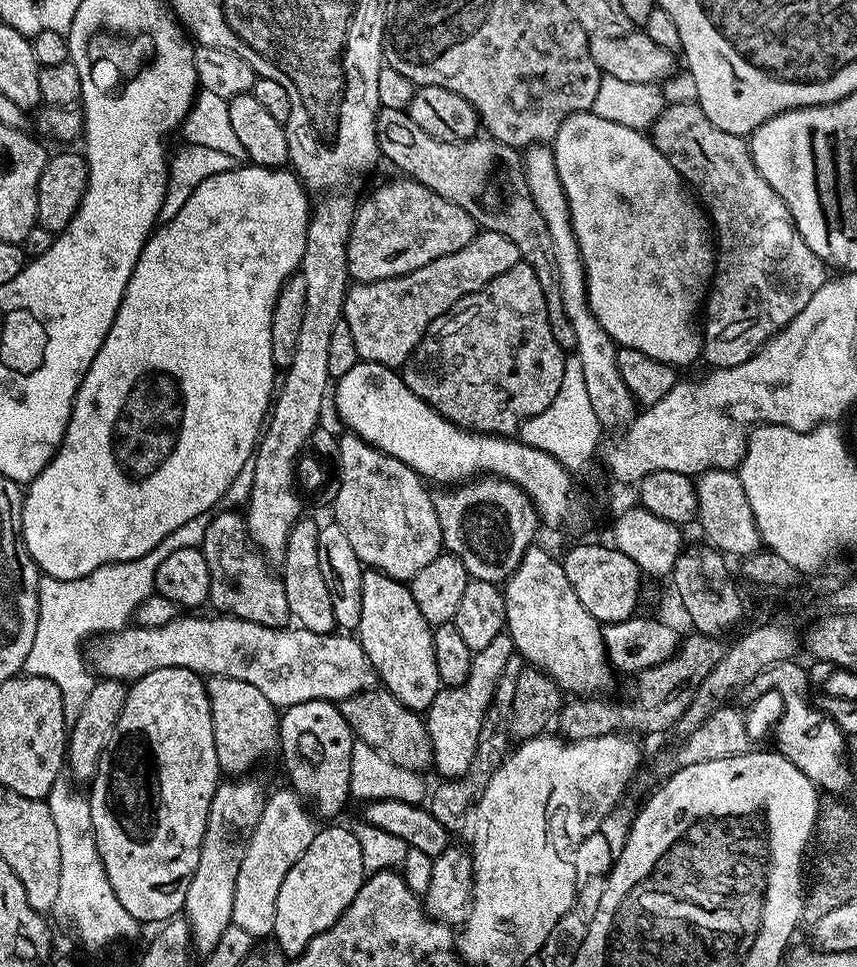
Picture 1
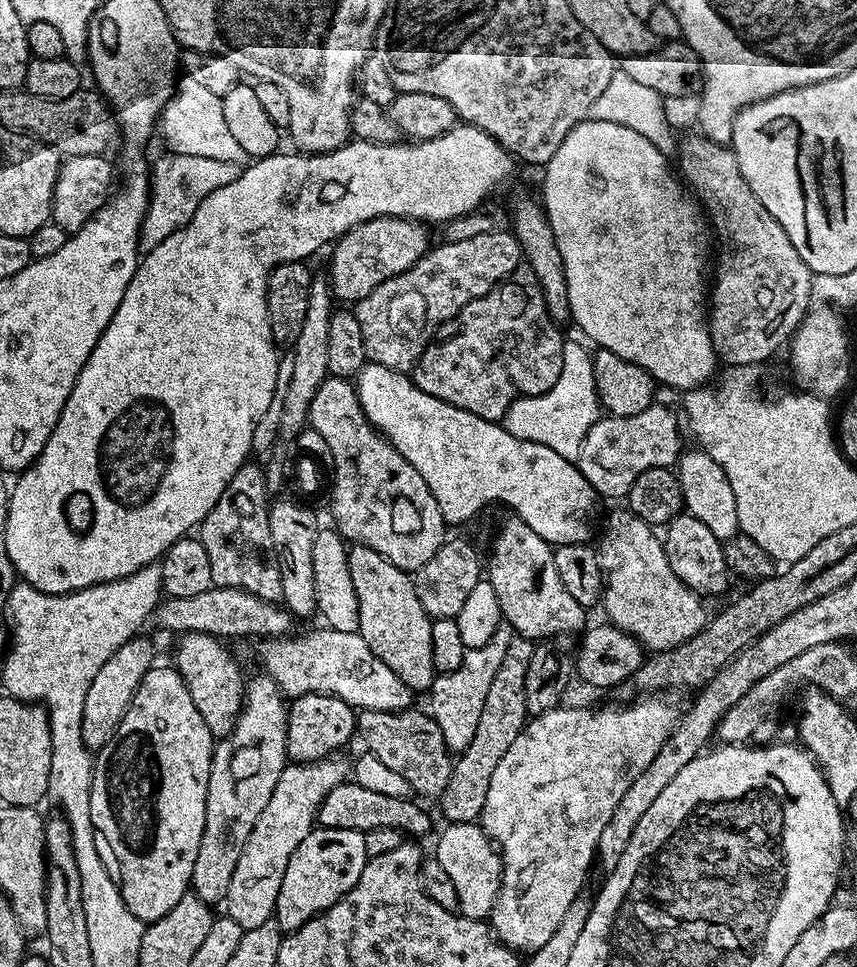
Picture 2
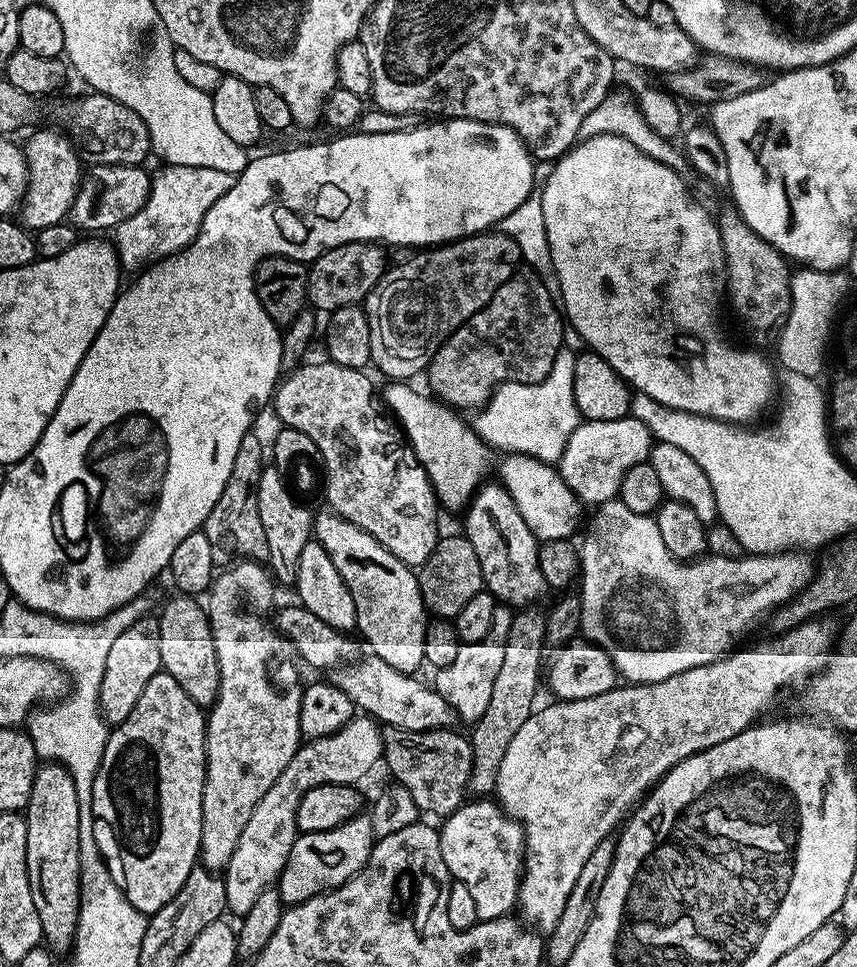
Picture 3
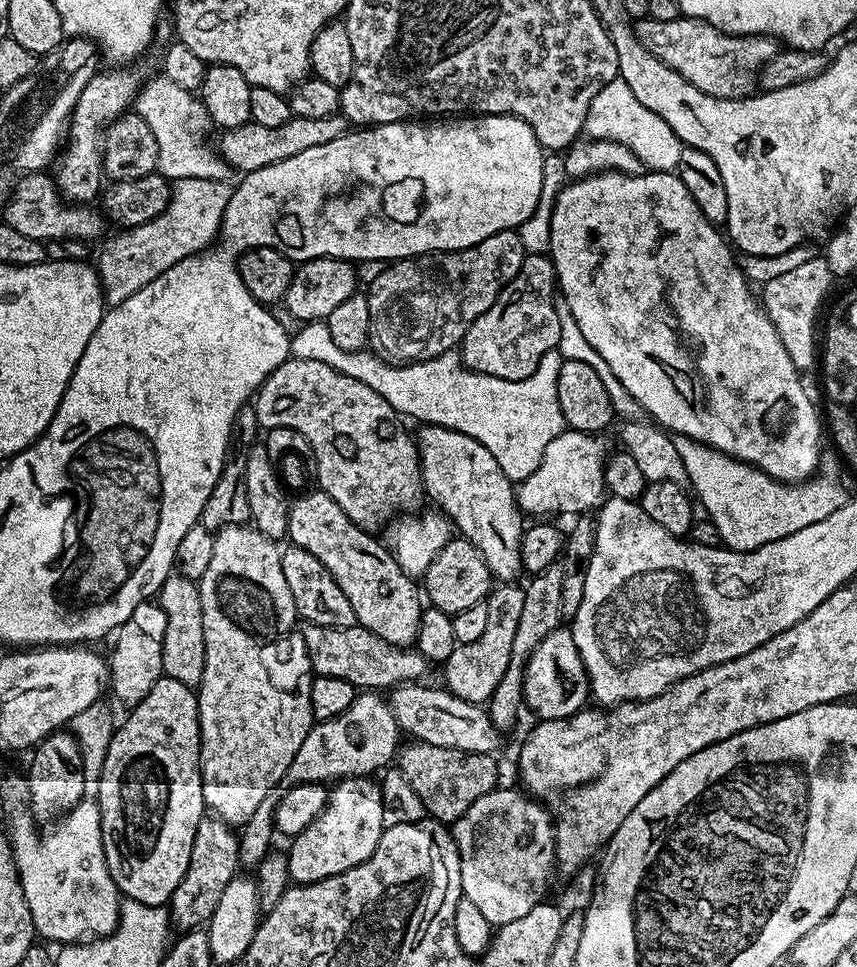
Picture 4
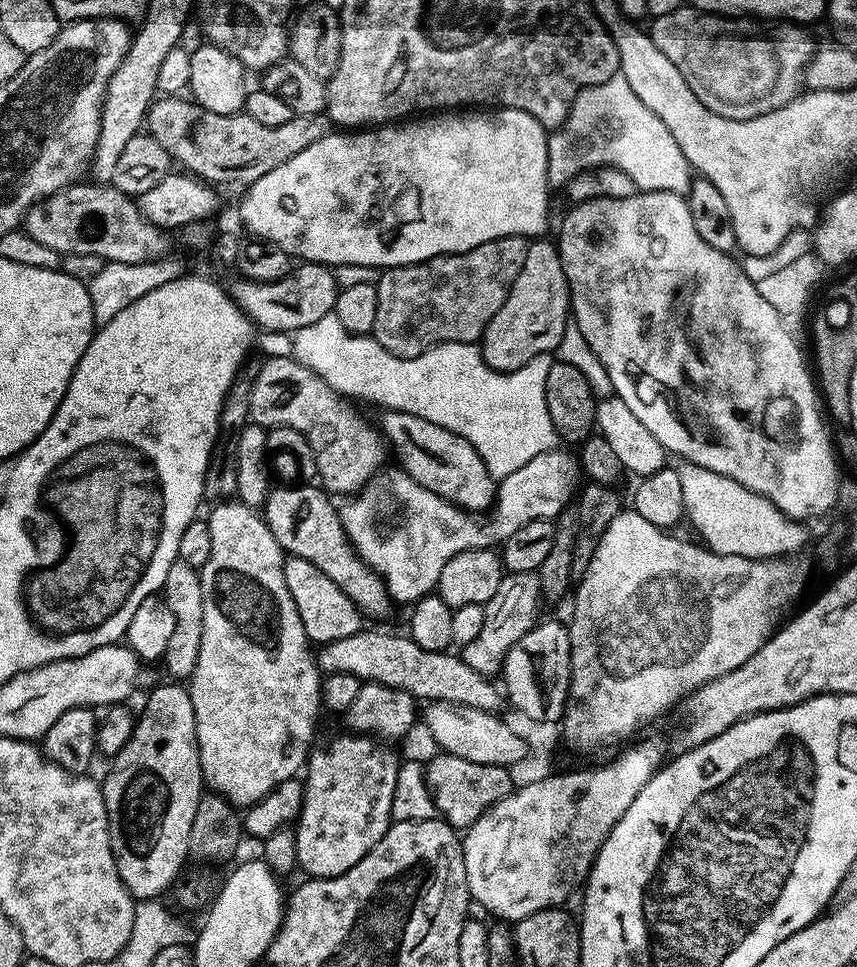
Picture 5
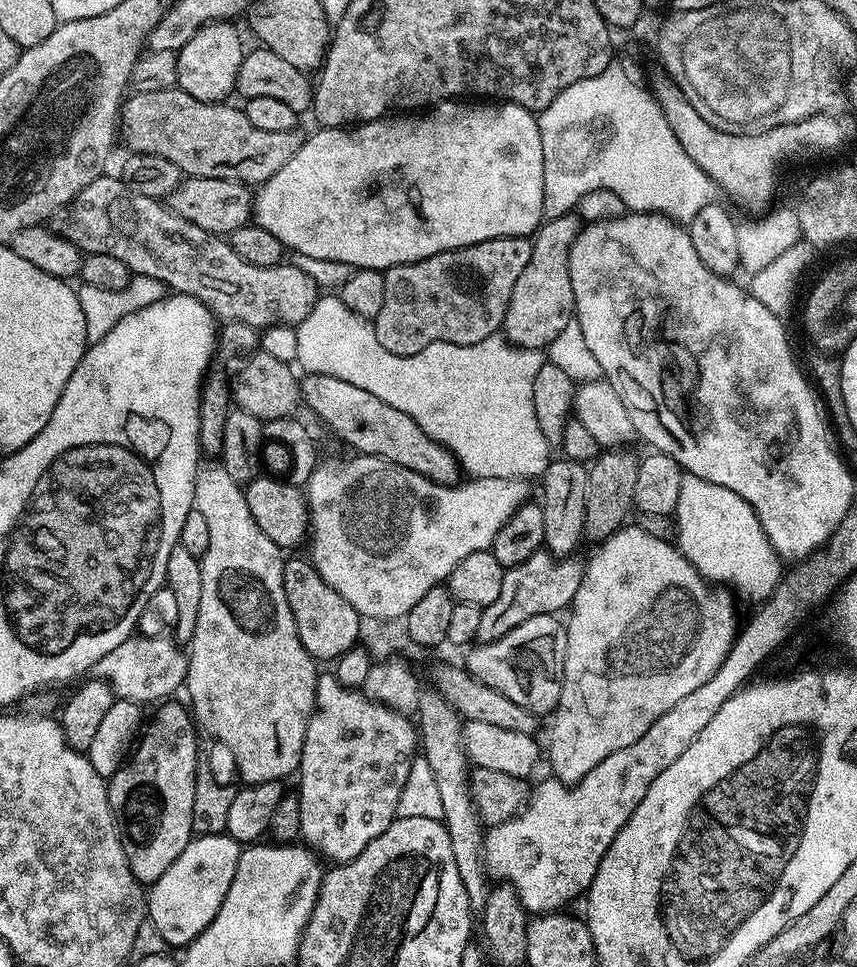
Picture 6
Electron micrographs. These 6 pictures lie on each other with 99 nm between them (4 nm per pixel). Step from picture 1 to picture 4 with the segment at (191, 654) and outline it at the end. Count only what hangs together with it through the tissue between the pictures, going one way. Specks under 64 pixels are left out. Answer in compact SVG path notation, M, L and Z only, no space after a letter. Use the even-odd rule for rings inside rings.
M427 683L397 684L390 692L392 713L401 733L408 732L413 741L430 742L430 746L446 746L467 752L495 753L500 744L501 729L494 726L481 705L458 698L453 692L440 688L427 688Z

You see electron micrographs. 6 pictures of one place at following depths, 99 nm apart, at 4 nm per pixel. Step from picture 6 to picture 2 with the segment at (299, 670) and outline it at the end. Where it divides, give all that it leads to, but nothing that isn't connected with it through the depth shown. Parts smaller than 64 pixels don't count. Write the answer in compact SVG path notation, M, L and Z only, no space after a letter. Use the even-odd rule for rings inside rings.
M257 674L253 680L251 677L247 681L244 708L236 717L232 732L215 745L210 766L210 782L206 790L206 826L202 830L202 842L198 842L198 858L194 862L190 885L191 891L207 904L219 905L219 900L221 903L227 897L230 878L234 878L234 866L238 866L238 858L242 858L246 838L250 838L250 830L254 830L258 814L266 810L266 802L270 802L270 794L274 794L274 786L278 786L278 778L282 778L284 765L289 763L288 710L289 705L280 687L269 676Z

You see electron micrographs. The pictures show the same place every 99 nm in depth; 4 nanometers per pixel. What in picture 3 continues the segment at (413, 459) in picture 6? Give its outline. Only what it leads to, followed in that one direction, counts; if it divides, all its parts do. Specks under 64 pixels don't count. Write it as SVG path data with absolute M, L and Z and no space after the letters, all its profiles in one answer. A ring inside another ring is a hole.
M485 482L476 489L466 505L463 535L468 537L474 554L478 554L478 566L482 566L484 587L496 597L501 604L519 610L537 603L546 585L542 570L538 566L540 544L535 534L526 526L514 498L499 482Z

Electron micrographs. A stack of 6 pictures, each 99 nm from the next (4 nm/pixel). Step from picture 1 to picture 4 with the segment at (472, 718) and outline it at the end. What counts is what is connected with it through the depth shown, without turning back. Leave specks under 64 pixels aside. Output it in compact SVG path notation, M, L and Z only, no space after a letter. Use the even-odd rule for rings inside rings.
M500 582L486 597L487 625L475 642L457 644L454 654L444 661L443 683L447 691L453 692L471 704L487 705L488 699L498 690L506 666L510 666L510 649L514 646L514 634L518 630L518 618L522 615L523 587L516 582Z

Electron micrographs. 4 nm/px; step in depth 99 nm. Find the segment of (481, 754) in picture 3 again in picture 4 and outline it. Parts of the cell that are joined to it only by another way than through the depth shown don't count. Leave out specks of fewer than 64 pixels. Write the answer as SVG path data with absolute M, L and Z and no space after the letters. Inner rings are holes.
M557 562L546 566L546 570L535 573L529 580L532 581L523 585L522 615L518 618L518 630L514 634L514 646L510 649L510 666L506 666L506 674L502 674L502 682L498 682L498 690L494 690L494 694L488 699L486 705L488 717L492 719L494 726L501 730L514 727L516 719L520 716L520 708L522 712L525 707L524 671L528 665L530 654L534 654L534 650L538 650L538 642L542 642L542 638L546 638L546 634L550 634L555 628L561 627L562 621L565 619L562 614L562 563Z

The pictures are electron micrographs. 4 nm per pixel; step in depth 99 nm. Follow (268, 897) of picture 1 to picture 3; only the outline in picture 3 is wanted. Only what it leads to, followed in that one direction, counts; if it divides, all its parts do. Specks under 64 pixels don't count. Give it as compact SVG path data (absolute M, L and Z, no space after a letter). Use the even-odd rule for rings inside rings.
M363 714L353 716L350 722L346 722L346 726L342 726L334 734L301 743L294 758L290 758L289 764L286 765L286 770L278 774L278 782L274 782L274 786L270 786L270 790L262 794L258 806L254 806L250 822L246 822L246 827L238 837L234 855L230 857L227 868L223 869L229 913L233 912L236 918L243 918L250 906L254 906L258 894L262 894L262 890L273 887L279 881L286 866L286 858L290 858L290 850L298 835L296 811L306 790L314 790L314 786L323 784L359 785L359 780L376 763L381 763L383 755L384 733L381 725L372 717Z

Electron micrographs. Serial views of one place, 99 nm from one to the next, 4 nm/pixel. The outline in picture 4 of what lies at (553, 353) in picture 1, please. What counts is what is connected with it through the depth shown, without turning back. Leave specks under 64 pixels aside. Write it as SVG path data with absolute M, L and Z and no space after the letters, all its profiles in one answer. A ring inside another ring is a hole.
M541 252L525 255L523 266L500 291L494 306L474 318L470 330L466 330L458 345L458 355L471 372L503 380L525 380L538 370L546 354L559 349L560 323L554 310L554 298L558 294L556 268L551 255Z

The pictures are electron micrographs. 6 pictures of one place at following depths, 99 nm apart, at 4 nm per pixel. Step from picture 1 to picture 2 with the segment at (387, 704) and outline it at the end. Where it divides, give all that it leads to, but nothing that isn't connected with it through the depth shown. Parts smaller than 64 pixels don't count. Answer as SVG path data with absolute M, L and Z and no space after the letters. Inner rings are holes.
M363 710L356 718L356 732L364 739L364 748L375 755L387 769L406 778L417 797L438 798L450 782L454 756L448 751L442 730L438 730L431 715L427 711L416 711Z

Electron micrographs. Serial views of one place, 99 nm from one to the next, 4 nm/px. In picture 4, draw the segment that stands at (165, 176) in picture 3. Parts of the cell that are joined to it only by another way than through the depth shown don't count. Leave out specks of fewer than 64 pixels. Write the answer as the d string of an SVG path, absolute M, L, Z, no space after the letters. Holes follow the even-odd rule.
M204 176L179 177L172 184L172 197L166 210L162 210L158 218L142 226L117 231L117 236L105 239L99 245L100 257L94 260L94 267L100 274L105 305L126 302L130 294L138 294L142 286L166 274L166 270L182 262L182 258L190 258L213 247L220 235L220 228L224 225L226 206L232 197L233 185L227 184L228 182L224 178L213 182Z

